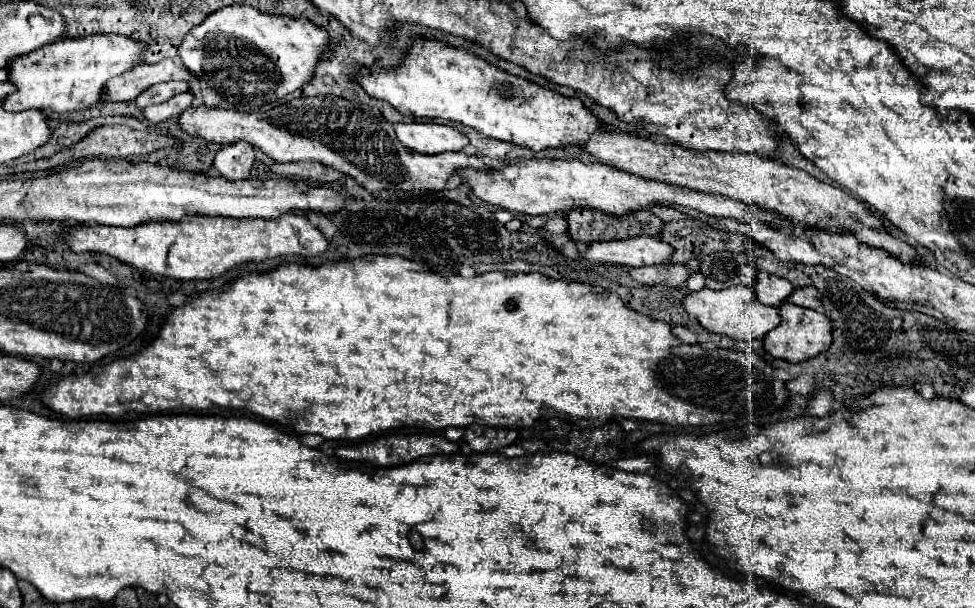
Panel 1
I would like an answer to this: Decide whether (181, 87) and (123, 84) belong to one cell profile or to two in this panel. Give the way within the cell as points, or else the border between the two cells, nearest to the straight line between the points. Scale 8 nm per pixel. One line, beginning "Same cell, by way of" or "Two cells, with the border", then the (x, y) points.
Two cells, with the border (134, 103), (136, 97), (142, 91), (158, 83), (180, 80), (187, 81), (187, 84), (192, 85)

